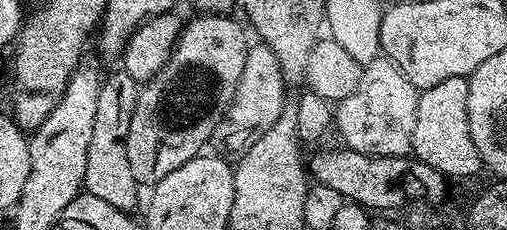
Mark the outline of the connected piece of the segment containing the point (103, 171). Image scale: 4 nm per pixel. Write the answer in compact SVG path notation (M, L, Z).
M115 69L111 76L104 78L97 93L97 117L93 121L93 138L89 141L89 158L85 161L86 194L101 197L117 209L134 212L139 203L141 184L133 177L133 168L129 166L127 138L129 121L133 121L133 109L137 109L137 97L140 84L129 73Z

